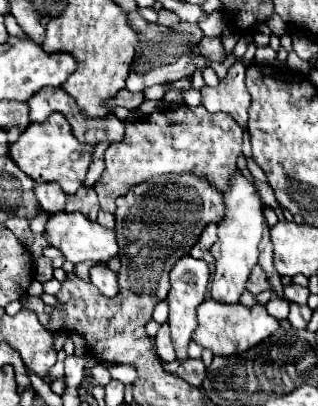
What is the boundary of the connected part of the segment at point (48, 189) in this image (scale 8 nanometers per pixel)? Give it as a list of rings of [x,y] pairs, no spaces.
[[[35,183],[33,191],[47,213],[59,213],[65,209],[65,193],[57,183]]]

